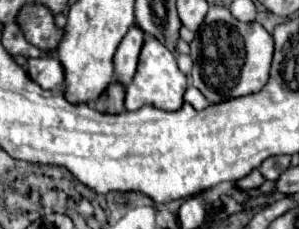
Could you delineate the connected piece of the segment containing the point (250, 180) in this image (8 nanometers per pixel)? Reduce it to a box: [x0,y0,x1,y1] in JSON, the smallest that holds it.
[235,169,265,189]

